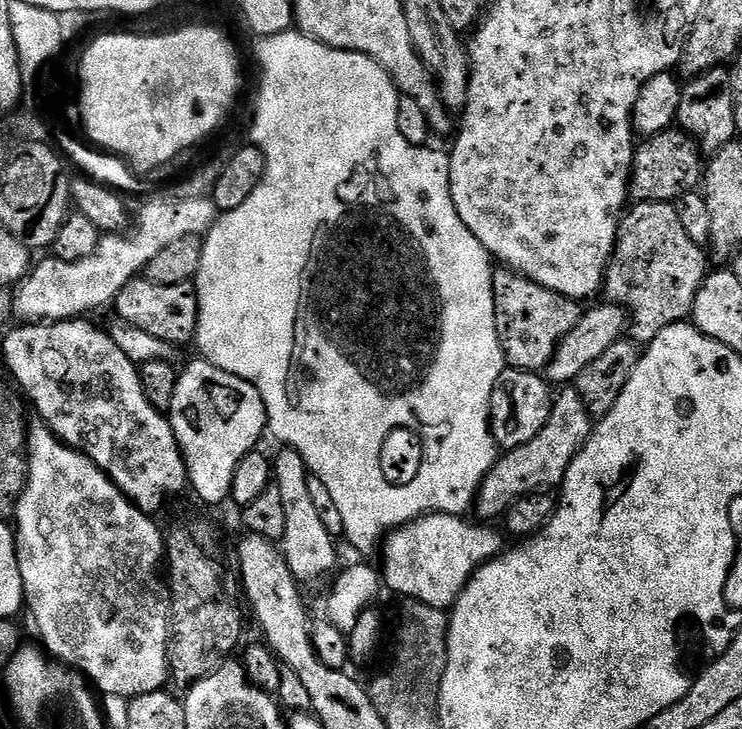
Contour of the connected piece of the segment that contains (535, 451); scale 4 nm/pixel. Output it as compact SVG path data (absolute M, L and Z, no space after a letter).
M565 387L561 392L564 393L561 396L559 393L553 399L552 413L538 438L530 438L526 446L507 449L480 483L474 512L481 516L481 521L499 521L509 506L522 498L522 494L556 490L564 483L566 470L570 470L570 462L574 462L574 458L592 435L594 421L586 410L586 402L582 402L582 394L578 394L575 387Z

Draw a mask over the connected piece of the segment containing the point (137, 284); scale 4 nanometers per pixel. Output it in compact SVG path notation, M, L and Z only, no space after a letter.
M147 278L131 280L117 294L114 309L121 321L138 330L146 330L146 334L154 334L154 338L162 338L162 342L170 342L177 346L191 345L198 330L198 294L195 283L178 286L158 286Z

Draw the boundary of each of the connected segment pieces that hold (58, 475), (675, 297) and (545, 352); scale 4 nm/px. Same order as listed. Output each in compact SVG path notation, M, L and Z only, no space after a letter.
M43 422L33 423L28 429L28 481L16 502L14 515L16 515L14 535L18 554L18 570L22 574L24 583L24 599L27 611L32 611L32 616L36 619L36 628L40 631L41 638L44 639L43 647L57 661L83 674L91 683L93 680L108 696L131 698L161 691L170 680L168 628L172 624L173 598L169 585L166 583L165 573L162 571L166 564L166 536L163 531L160 533L159 526L152 521L155 519L149 513L136 507L89 456L85 456L79 448L72 448L69 444L61 442Z
M633 203L620 221L620 229L616 235L616 251L612 263L608 266L608 273L604 276L603 299L630 314L631 339L641 346L647 346L654 338L658 338L658 334L662 334L662 330L666 330L666 326L685 323L691 317L698 290L704 285L704 277L710 271L707 259L709 260L709 257L705 249L699 248L687 236L682 221L678 219L675 203Z
M511 270L493 271L492 289L498 338L507 367L543 373L554 358L558 346L574 330L574 326L578 326L582 315L581 305L569 296L558 294Z

